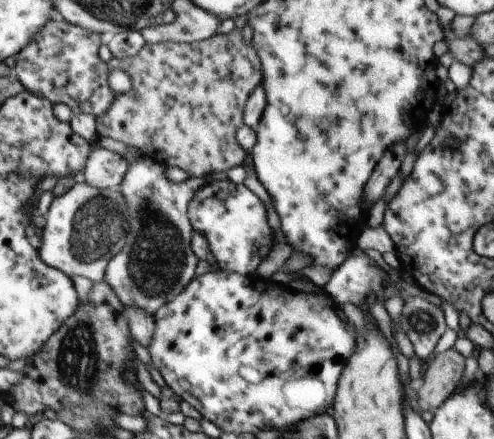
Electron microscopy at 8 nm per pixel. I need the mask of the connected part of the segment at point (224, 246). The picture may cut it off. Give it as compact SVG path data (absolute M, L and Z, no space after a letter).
M212 181L199 188L187 213L194 230L206 237L220 270L252 275L258 268L258 260L264 259L272 248L272 229L268 225L264 203L258 196L244 183L236 185L229 181Z

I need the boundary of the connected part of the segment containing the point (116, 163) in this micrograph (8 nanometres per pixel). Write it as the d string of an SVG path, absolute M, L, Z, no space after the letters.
M97 147L88 155L81 179L99 189L118 189L128 169L122 155Z

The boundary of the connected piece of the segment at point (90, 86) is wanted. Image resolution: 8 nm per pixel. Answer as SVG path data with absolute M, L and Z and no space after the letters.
M54 12L52 16L15 55L13 76L16 76L25 89L46 97L53 105L66 104L72 115L106 115L116 95L109 85L112 65L103 61L99 55L101 34L69 23L58 12Z

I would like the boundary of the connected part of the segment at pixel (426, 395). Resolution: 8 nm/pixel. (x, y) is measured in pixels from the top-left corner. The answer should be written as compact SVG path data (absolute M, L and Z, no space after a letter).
M455 348L434 355L434 360L426 366L426 372L422 378L422 387L417 389L418 406L422 412L429 410L434 412L454 391L464 374L464 356Z

